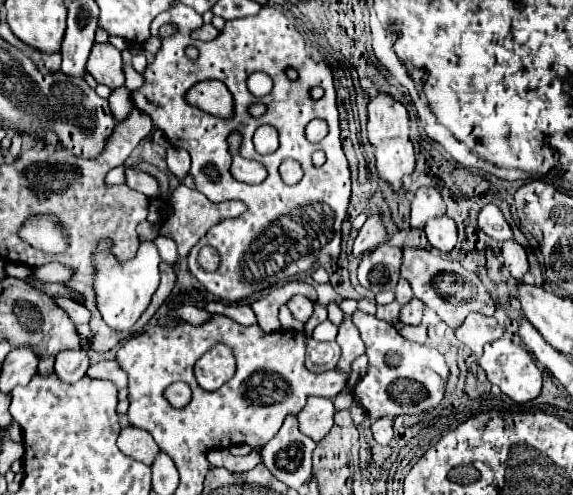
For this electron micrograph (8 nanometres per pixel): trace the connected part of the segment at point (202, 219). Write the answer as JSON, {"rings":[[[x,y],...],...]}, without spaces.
{"rings":[[[180,183],[173,191],[167,203],[172,202],[174,209],[173,215],[167,219],[168,222],[164,223],[161,235],[164,237],[172,238],[178,245],[178,253],[180,259],[184,259],[188,255],[188,251],[194,247],[194,243],[206,233],[206,229],[210,229],[214,223],[228,219],[228,217],[240,217],[246,211],[246,205],[240,201],[222,201],[222,203],[212,203],[210,199],[206,199],[202,193],[198,193],[196,189],[188,189],[186,185]]]}

